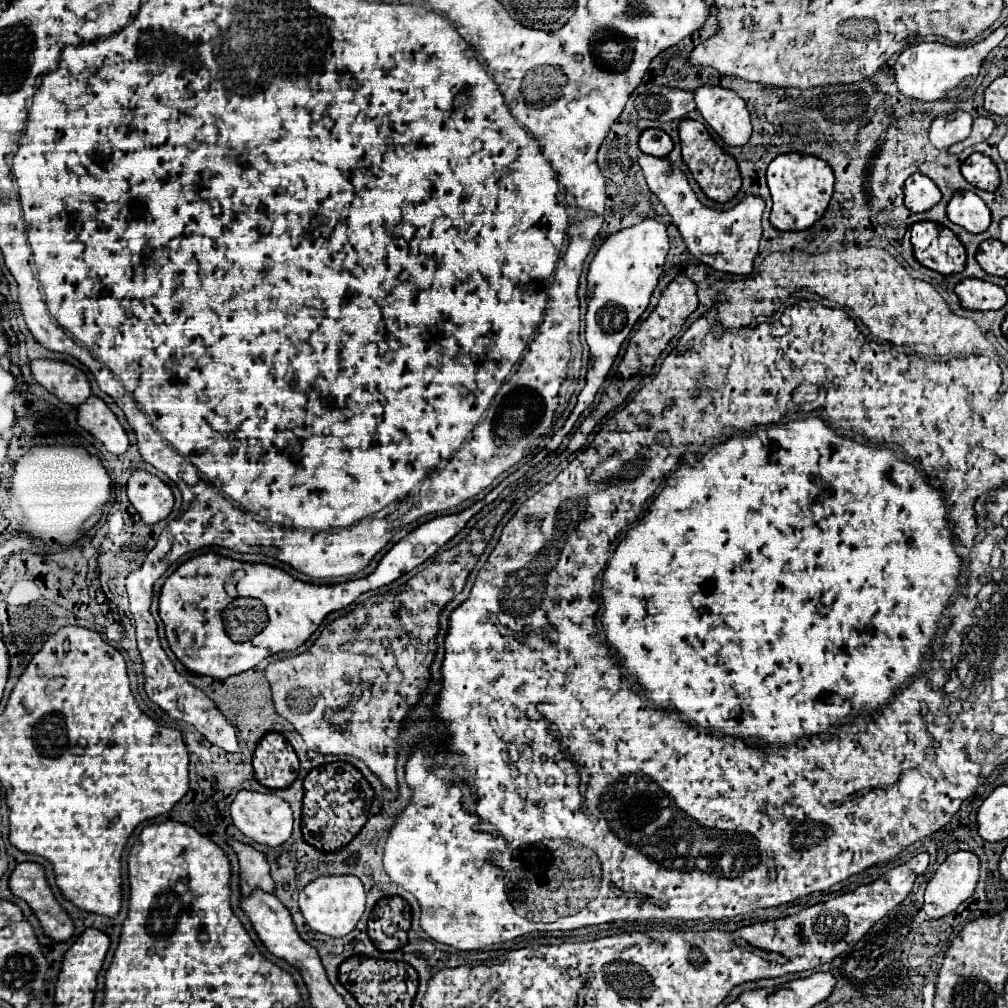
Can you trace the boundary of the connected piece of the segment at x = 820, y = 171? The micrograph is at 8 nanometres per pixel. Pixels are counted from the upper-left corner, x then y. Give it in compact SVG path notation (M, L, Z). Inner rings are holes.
M781 154L777 156L767 168L767 184L773 196L773 210L771 210L771 226L777 230L807 230L813 226L827 210L827 204L833 196L833 170L831 166L807 154Z

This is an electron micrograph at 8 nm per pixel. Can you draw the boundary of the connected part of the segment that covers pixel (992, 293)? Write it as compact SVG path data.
M967 278L955 286L955 294L959 296L961 306L969 310L999 310L1007 304L1003 288L983 280Z

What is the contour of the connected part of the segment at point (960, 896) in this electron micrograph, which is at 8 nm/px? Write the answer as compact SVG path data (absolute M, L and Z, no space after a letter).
M973 852L951 854L929 880L923 910L929 918L953 914L959 904L973 896L979 880L979 858Z

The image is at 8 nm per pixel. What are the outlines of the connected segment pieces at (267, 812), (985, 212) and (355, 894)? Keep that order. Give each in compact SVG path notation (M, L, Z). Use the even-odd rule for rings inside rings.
M241 790L233 804L231 804L231 818L233 824L253 842L257 844L265 844L265 846L279 846L283 844L289 836L291 836L291 828L293 828L293 812L289 808L289 804L275 796L275 794L261 794L261 792L249 792L249 790Z
M955 192L947 204L947 216L953 224L977 234L985 232L991 224L991 212L985 202L973 192Z
M323 876L303 888L299 894L299 910L311 930L331 938L343 938L357 926L365 910L365 888L355 876Z

